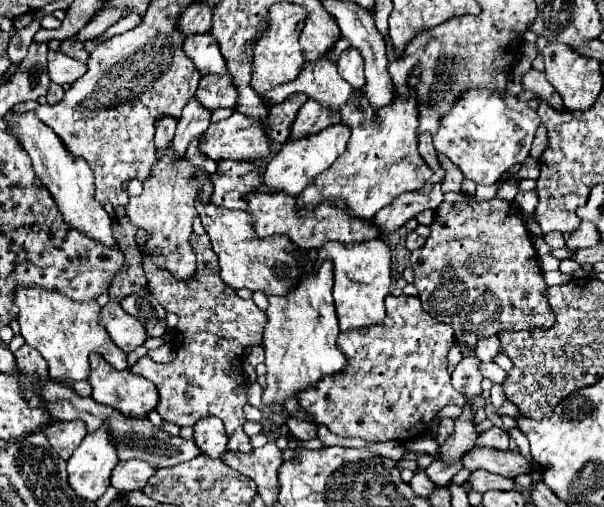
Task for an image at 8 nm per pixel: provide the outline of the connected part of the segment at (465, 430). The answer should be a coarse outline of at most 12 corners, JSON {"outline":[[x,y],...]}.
{"outline":[[463,407],[441,447],[443,463],[459,461],[475,443],[475,411]]}

